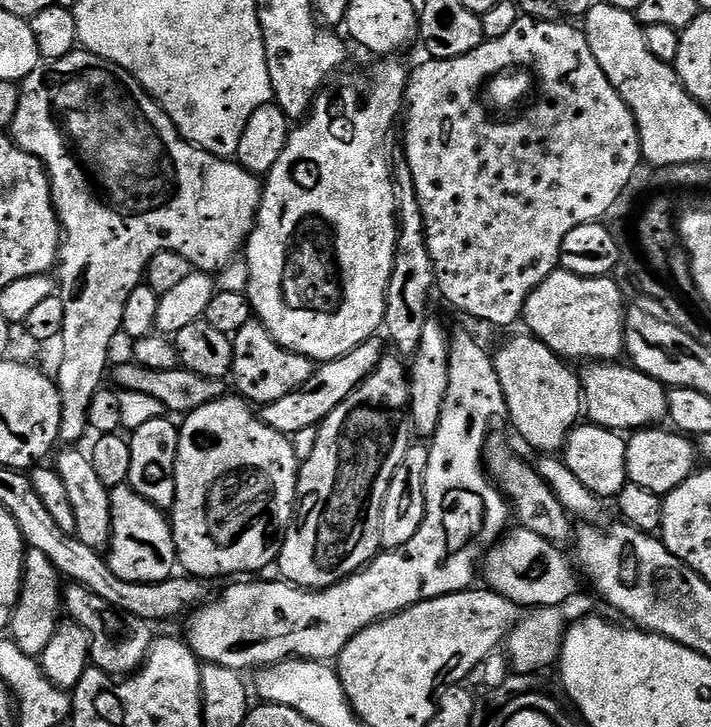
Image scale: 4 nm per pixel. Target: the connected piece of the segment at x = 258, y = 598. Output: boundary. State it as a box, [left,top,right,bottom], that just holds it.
[186,332,509,670]

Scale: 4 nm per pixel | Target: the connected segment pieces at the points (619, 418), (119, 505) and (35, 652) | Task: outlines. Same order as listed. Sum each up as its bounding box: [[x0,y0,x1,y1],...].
[[579,362,668,430],[106,483,177,584],[7,548,64,658]]

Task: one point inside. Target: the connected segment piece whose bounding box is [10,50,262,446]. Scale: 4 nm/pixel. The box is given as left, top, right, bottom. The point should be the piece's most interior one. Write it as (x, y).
(125, 184)

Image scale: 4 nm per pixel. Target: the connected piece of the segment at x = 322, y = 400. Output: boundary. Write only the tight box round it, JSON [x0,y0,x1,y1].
[258,338,382,438]

